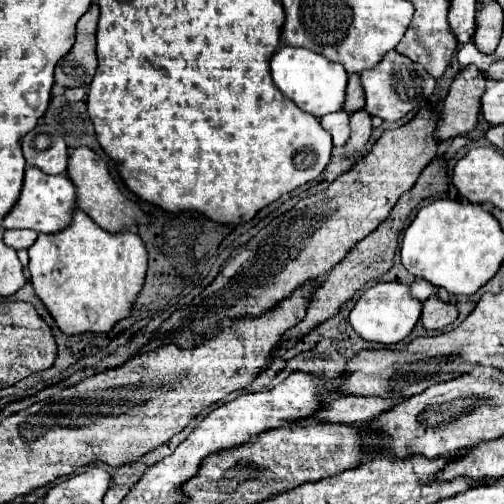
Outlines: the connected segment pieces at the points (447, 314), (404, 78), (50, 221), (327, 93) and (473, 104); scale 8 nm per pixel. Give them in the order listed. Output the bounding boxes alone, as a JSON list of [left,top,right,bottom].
[[422,296,458,330],[360,50,436,122],[2,166,76,234],[270,46,348,118],[436,66,486,140]]

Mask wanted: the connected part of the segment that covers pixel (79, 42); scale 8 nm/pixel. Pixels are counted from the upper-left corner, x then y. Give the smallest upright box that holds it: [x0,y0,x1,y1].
[54,2,98,88]

